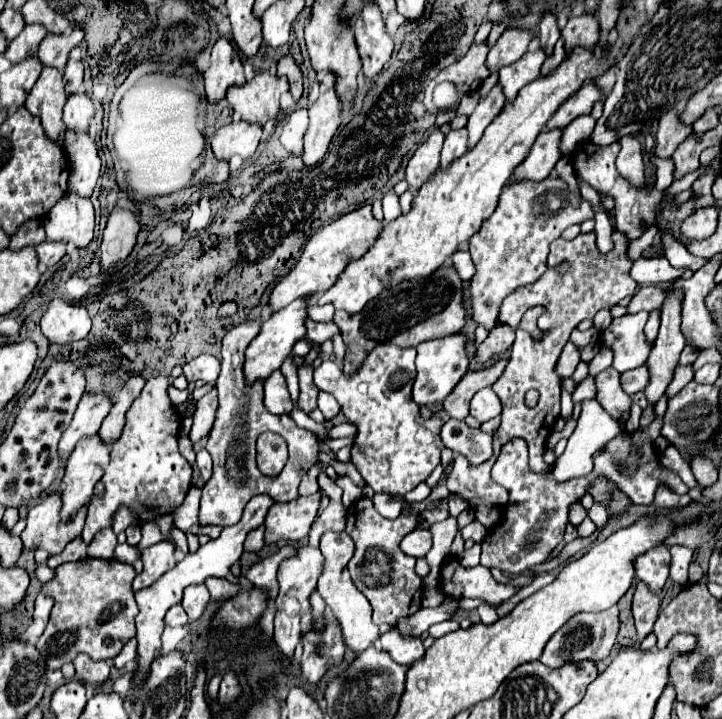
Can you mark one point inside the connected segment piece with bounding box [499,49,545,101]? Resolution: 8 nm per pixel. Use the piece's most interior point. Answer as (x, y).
(522, 72)

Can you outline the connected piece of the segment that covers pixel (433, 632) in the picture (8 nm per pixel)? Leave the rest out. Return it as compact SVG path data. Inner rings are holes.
M449 619L449 621L441 621L441 623L431 625L427 633L429 633L433 639L439 639L439 637L443 637L443 635L447 635L449 631L455 631L455 629L459 629L459 623L453 621L453 619Z

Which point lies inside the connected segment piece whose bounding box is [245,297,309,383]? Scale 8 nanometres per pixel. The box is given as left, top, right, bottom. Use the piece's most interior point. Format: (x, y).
(281, 330)

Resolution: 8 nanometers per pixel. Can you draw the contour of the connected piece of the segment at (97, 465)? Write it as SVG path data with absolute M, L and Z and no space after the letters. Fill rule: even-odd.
M97 435L79 441L65 465L63 491L61 491L61 517L73 517L93 495L95 485L103 477L109 463L109 447Z

